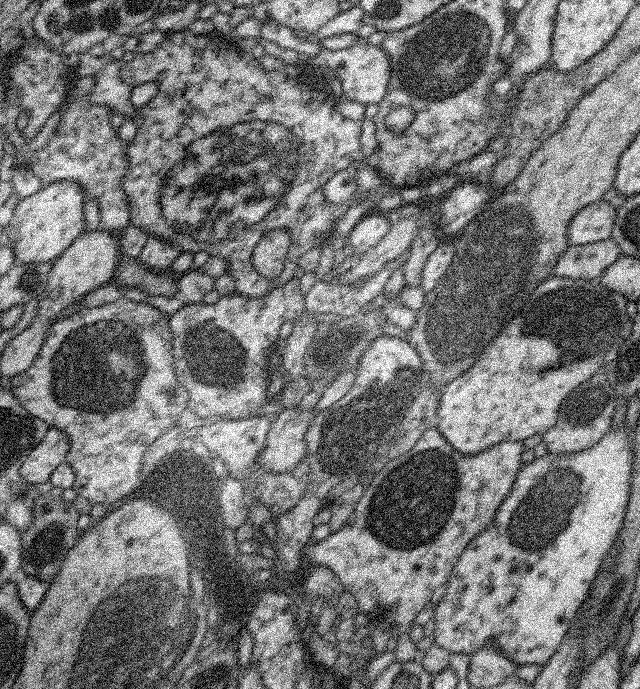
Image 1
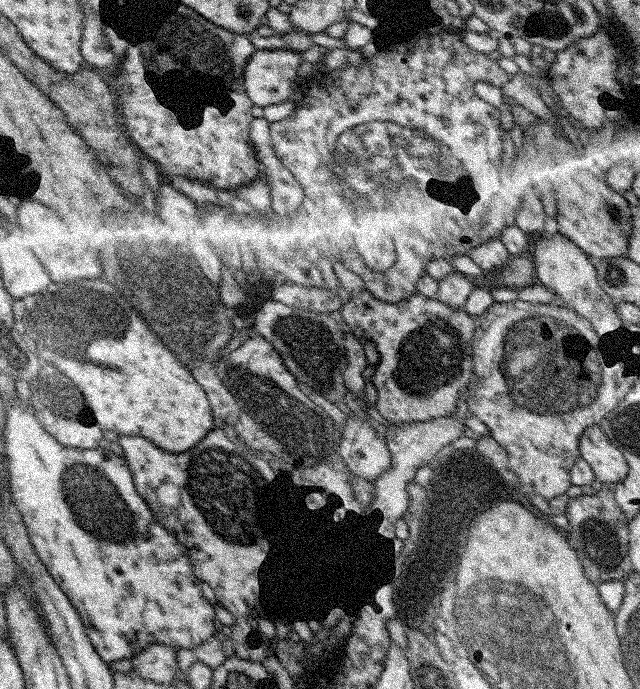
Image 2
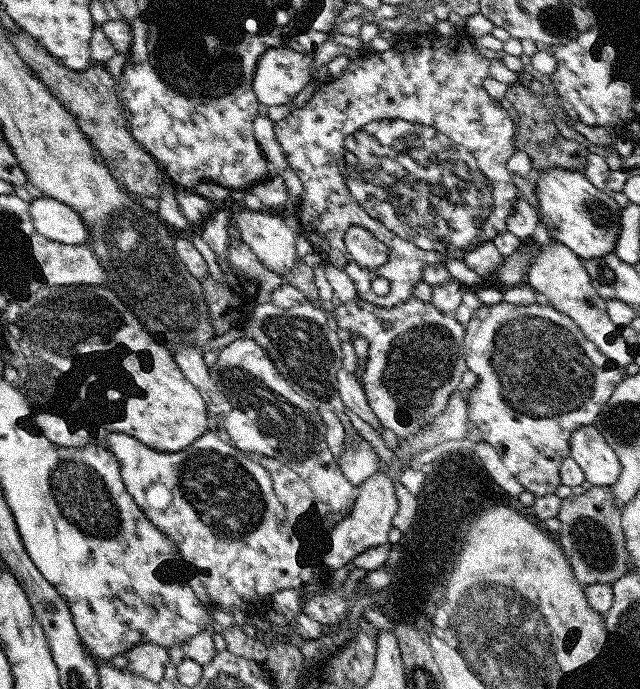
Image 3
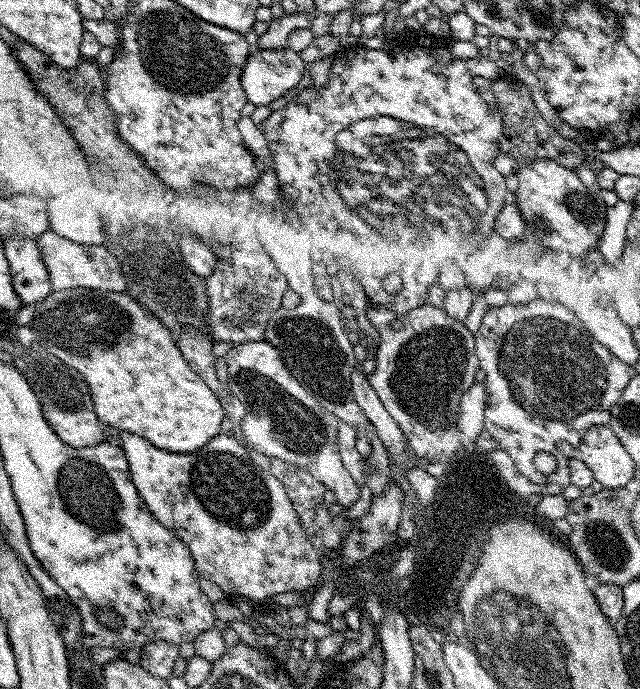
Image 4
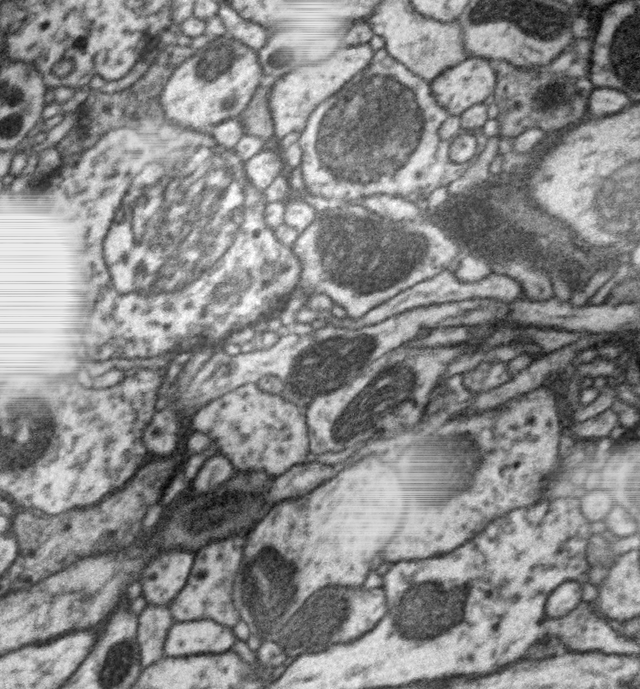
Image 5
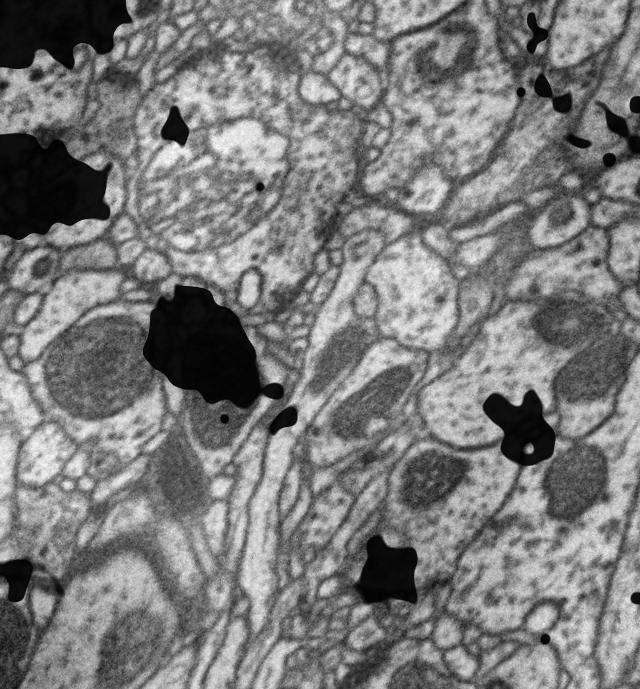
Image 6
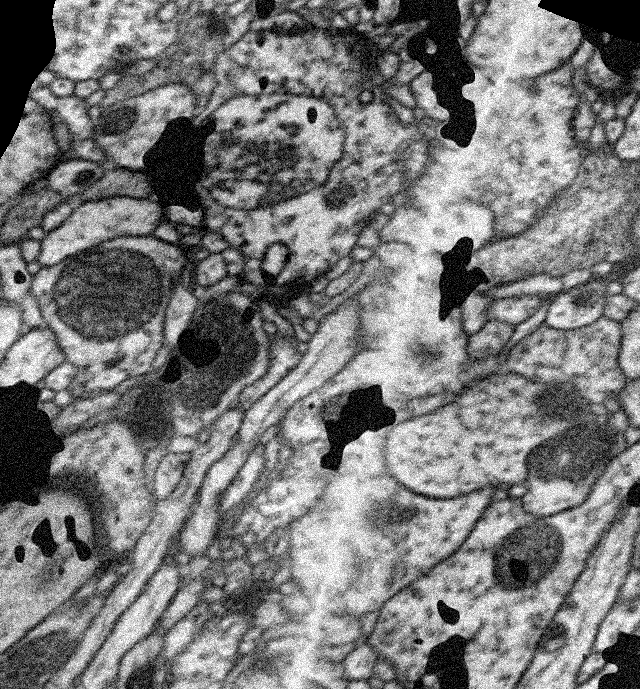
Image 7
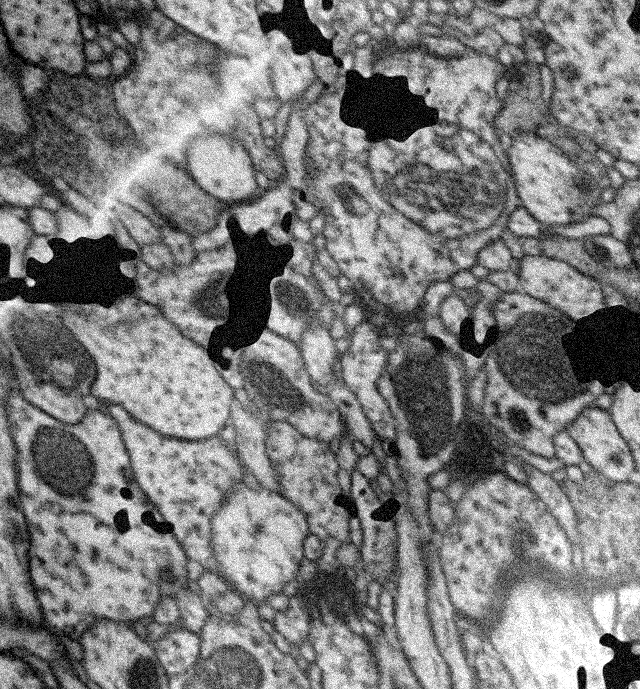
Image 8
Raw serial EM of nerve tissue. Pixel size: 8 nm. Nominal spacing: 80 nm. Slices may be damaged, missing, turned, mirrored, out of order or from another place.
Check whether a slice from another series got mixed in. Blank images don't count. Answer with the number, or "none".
none

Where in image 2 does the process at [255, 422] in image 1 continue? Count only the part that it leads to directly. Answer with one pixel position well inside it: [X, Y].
[227, 507]

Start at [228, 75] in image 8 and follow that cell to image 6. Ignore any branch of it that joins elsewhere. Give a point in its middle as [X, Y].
[366, 46]

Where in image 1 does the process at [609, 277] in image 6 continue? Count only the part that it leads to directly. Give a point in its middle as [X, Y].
[586, 262]

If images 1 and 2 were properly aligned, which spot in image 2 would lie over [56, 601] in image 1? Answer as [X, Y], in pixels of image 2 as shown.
[591, 600]

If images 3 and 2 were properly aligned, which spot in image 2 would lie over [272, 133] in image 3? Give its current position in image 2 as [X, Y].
[264, 134]

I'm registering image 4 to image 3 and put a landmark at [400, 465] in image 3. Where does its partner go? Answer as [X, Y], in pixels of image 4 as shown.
[412, 467]

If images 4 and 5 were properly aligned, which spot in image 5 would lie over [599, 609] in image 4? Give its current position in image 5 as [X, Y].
[614, 112]

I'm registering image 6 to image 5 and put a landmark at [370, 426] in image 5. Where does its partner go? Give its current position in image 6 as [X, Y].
[394, 404]

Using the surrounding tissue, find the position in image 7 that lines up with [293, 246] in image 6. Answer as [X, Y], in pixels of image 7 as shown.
[327, 233]

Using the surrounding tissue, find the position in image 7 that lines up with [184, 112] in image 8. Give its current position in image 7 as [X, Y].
[510, 158]

